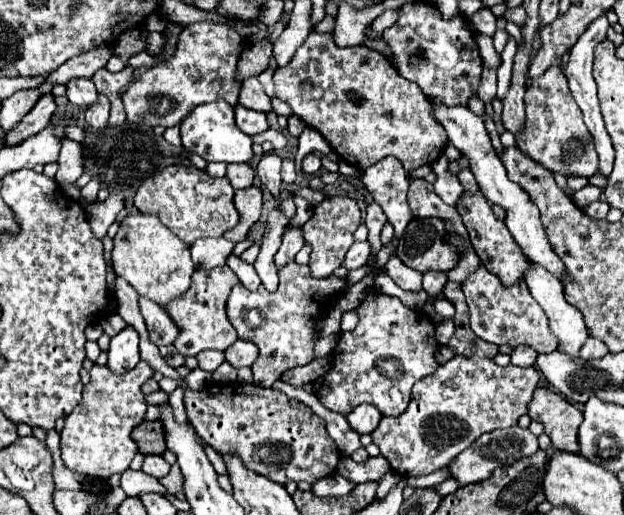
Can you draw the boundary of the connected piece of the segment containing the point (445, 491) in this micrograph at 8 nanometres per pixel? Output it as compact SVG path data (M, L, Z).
M448 478L448 480L444 480L442 484L432 486L432 490L434 490L436 494L442 494L442 498L444 498L444 496L448 496L448 494L452 494L452 492L458 490L458 482L454 482L454 478Z

